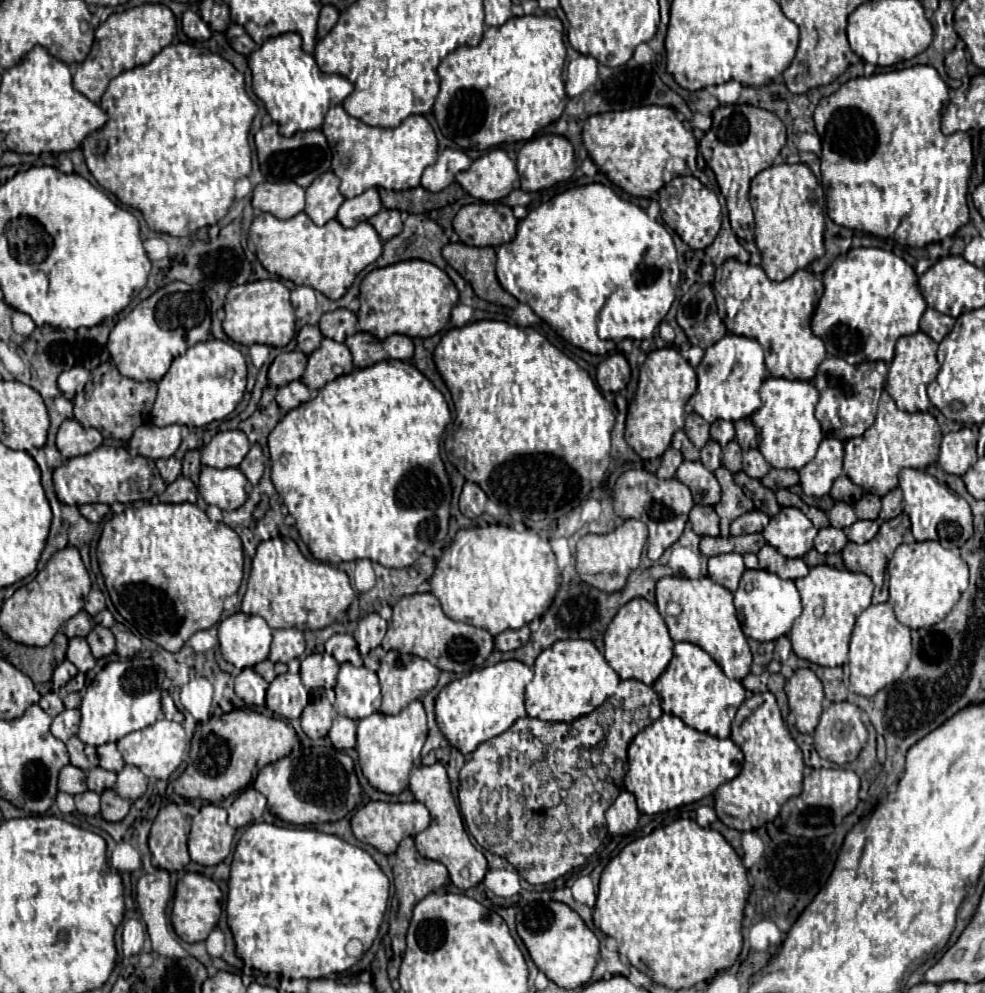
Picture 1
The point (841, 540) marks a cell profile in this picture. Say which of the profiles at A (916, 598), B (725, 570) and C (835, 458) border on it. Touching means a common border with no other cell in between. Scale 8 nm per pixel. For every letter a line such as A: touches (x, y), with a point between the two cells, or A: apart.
A: apart
B: apart
C: apart

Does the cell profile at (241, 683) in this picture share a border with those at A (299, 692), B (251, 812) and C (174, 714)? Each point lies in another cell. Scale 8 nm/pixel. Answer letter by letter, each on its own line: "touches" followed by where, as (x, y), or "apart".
A: touches (265, 694)
B: apart
C: apart

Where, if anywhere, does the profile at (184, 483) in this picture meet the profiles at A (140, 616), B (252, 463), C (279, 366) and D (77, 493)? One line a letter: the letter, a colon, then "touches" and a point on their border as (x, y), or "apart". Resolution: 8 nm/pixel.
A: touches (175, 503)
B: apart
C: apart
D: touches (160, 493)

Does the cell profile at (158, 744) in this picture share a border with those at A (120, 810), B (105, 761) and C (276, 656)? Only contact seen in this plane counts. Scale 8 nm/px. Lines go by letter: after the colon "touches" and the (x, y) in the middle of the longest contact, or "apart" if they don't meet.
A: apart
B: touches (120, 753)
C: apart

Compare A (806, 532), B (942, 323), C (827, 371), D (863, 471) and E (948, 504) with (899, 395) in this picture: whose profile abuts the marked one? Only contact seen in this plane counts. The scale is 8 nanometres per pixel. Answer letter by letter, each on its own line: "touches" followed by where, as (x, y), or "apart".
A: apart
B: touches (929, 336)
C: touches (887, 377)
D: touches (899, 408)
E: apart

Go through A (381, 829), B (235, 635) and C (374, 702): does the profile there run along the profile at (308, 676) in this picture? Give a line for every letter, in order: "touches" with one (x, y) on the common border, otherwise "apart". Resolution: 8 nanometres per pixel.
A: apart
B: apart
C: touches (336, 675)

